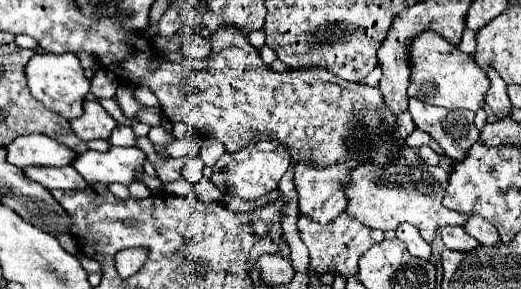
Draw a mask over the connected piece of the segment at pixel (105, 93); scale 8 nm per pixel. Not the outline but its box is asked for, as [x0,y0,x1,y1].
[91,69,117,99]

